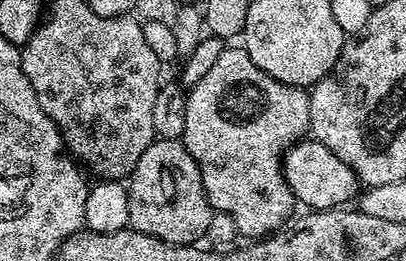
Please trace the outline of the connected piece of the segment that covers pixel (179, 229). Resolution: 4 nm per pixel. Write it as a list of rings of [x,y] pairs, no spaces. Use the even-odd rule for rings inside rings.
[[[154,140],[151,146],[137,159],[135,170],[129,175],[129,225],[138,233],[144,233],[150,237],[161,239],[167,245],[193,245],[207,233],[211,225],[213,210],[209,199],[205,195],[205,187],[201,179],[201,171],[189,155],[189,151],[183,146],[182,140],[161,141]]]

